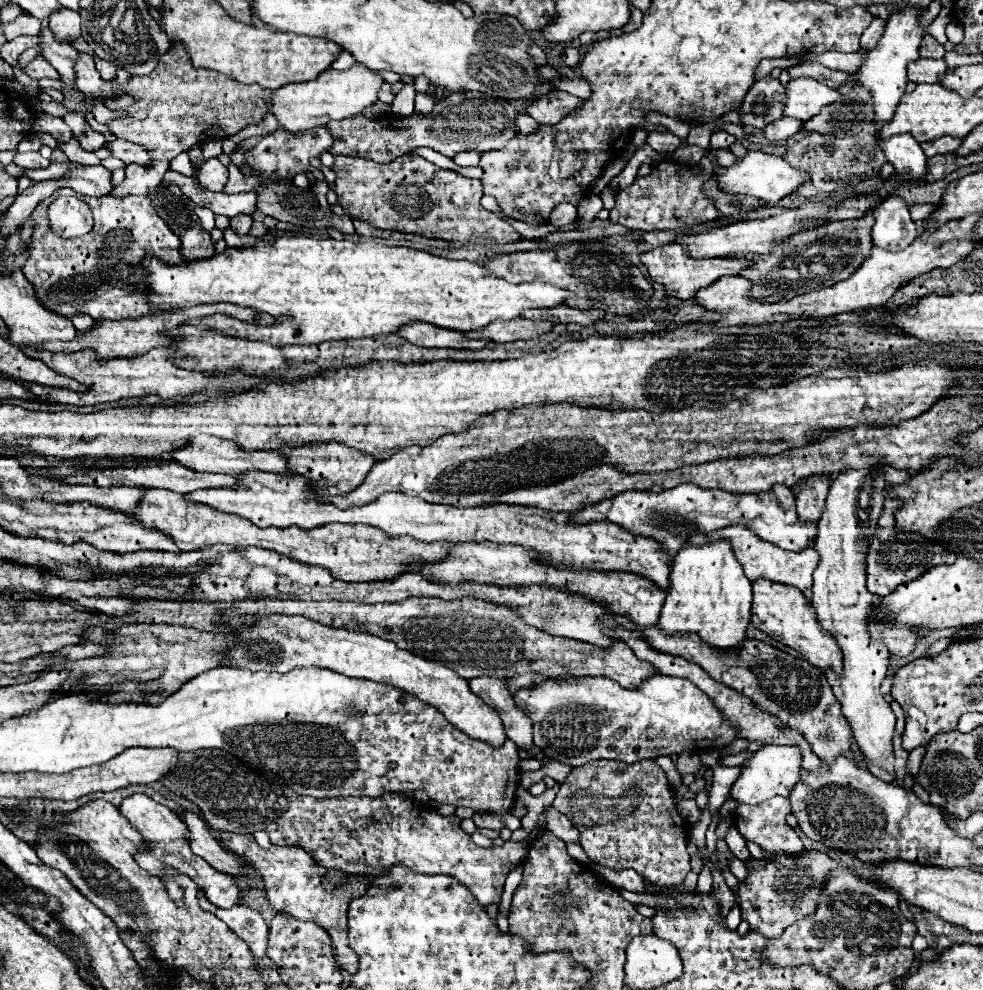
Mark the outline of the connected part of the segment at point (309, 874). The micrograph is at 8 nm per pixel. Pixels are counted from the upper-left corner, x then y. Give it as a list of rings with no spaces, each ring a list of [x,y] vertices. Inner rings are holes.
[[[220,833],[220,839],[222,839],[224,849],[232,851],[234,855],[246,857],[246,863],[252,865],[252,869],[264,879],[266,895],[276,911],[288,913],[300,921],[314,921],[320,927],[324,927],[334,943],[334,955],[340,967],[346,969],[348,973],[356,973],[358,957],[348,945],[348,915],[346,913],[348,913],[350,901],[366,893],[370,885],[368,875],[356,875],[356,877],[348,875],[352,877],[348,885],[332,885],[332,881],[324,881],[324,873],[328,873],[328,869],[316,865],[316,861],[312,861],[312,857],[300,847],[272,845],[270,849],[260,849],[252,835],[236,835],[236,833]]]

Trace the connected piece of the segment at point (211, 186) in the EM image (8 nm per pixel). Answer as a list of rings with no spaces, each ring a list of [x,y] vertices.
[[[210,158],[202,163],[198,169],[198,181],[204,189],[212,192],[220,192],[224,189],[229,177],[227,167],[225,167],[218,158]]]

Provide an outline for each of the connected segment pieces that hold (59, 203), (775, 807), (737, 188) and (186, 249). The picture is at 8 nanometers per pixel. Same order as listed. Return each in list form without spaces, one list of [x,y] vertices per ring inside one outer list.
[[[58,197],[50,209],[50,227],[60,237],[80,237],[92,231],[94,217],[80,197]]]
[[[774,797],[758,805],[738,805],[738,811],[734,815],[734,825],[738,831],[752,843],[756,843],[760,849],[764,849],[770,855],[790,855],[796,857],[804,851],[800,837],[796,831],[786,823],[786,815],[790,813],[790,803],[786,797]]]
[[[748,151],[744,157],[740,157],[728,169],[718,167],[716,175],[718,175],[720,191],[732,193],[732,195],[752,195],[752,197],[764,199],[766,203],[776,203],[782,197],[794,193],[804,183],[804,179],[808,177],[806,173],[800,173],[798,169],[790,167],[782,157],[768,155],[768,153],[762,153],[762,151]]]
[[[160,183],[148,193],[148,199],[152,201],[156,213],[168,223],[168,227],[172,231],[178,231],[178,237],[182,241],[180,251],[184,259],[196,261],[212,257],[216,253],[210,233],[202,229],[198,215],[184,203],[184,195],[178,185]]]

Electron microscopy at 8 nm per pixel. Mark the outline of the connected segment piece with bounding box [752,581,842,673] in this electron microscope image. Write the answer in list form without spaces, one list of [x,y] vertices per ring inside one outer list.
[[[752,581],[752,587],[754,587],[752,623],[756,629],[780,641],[782,645],[796,649],[812,665],[818,665],[822,671],[826,671],[828,667],[832,667],[836,673],[842,671],[842,655],[836,641],[828,633],[820,631],[812,603],[798,589],[788,589],[788,585],[772,585],[772,581]]]

